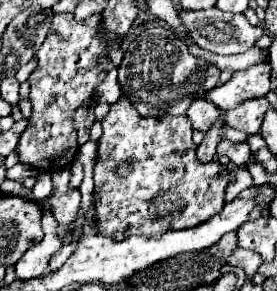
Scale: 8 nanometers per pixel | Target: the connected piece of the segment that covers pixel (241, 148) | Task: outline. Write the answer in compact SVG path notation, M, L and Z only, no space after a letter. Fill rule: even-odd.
M224 141L218 147L218 157L228 157L234 165L246 165L252 157L252 151L248 147L248 143L232 143L232 141Z

